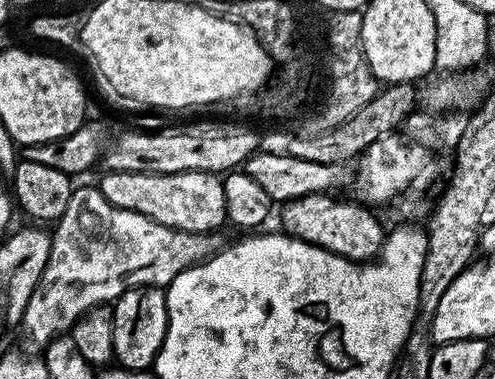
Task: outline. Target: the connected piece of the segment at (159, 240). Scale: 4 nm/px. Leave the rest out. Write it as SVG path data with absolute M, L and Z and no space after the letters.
M76 187L69 198L69 206L65 206L65 214L61 214L51 232L49 262L41 274L41 282L37 282L33 290L33 298L29 298L29 306L25 306L21 331L27 335L29 343L36 344L39 350L46 349L58 336L70 333L76 320L80 320L92 308L110 305L130 288L169 286L173 278L177 278L177 274L186 268L216 256L225 247L223 234L219 230L186 232L161 226L161 222L153 222L153 218L145 218L145 214L113 206L99 193L98 187Z

